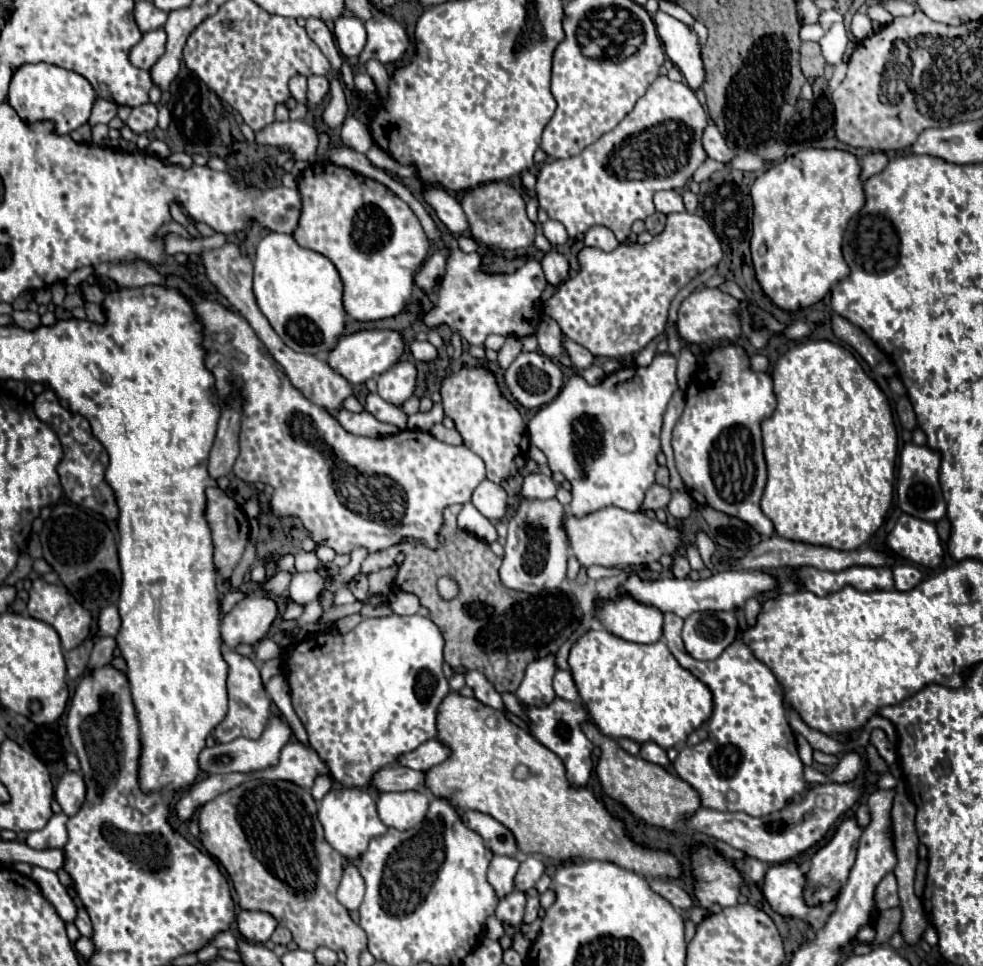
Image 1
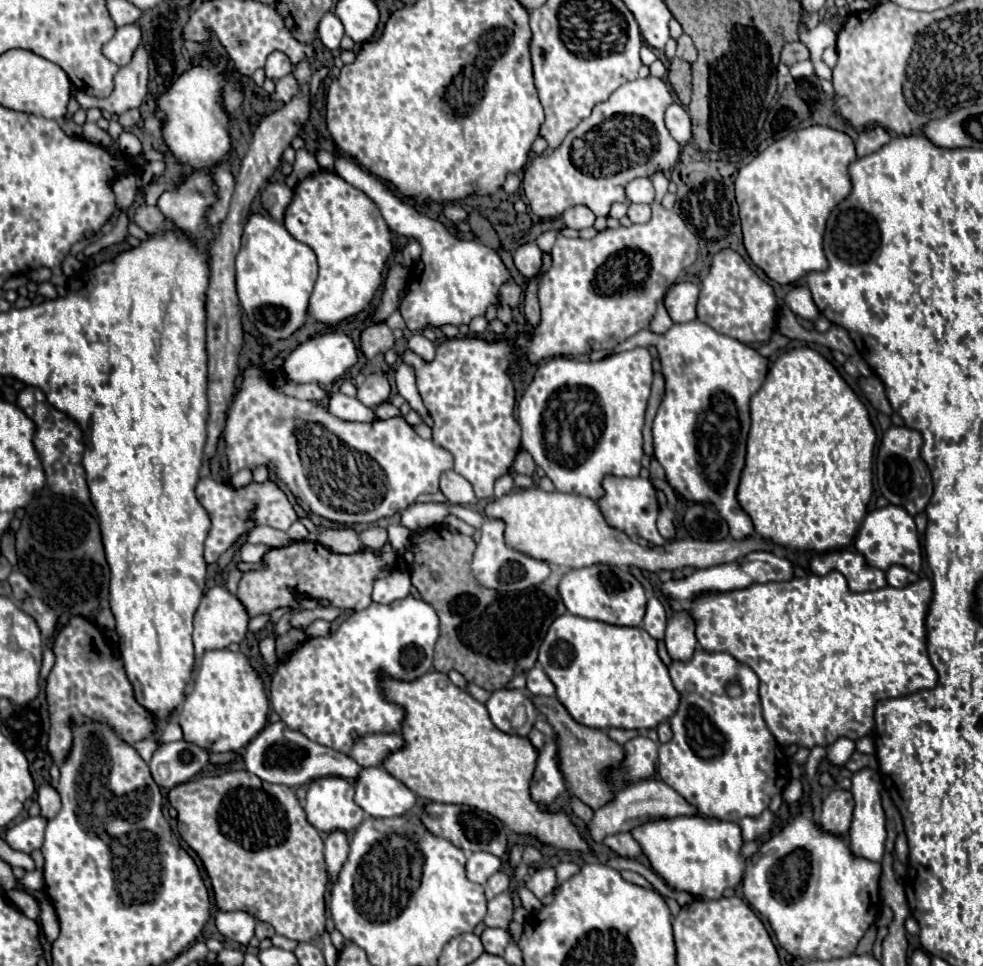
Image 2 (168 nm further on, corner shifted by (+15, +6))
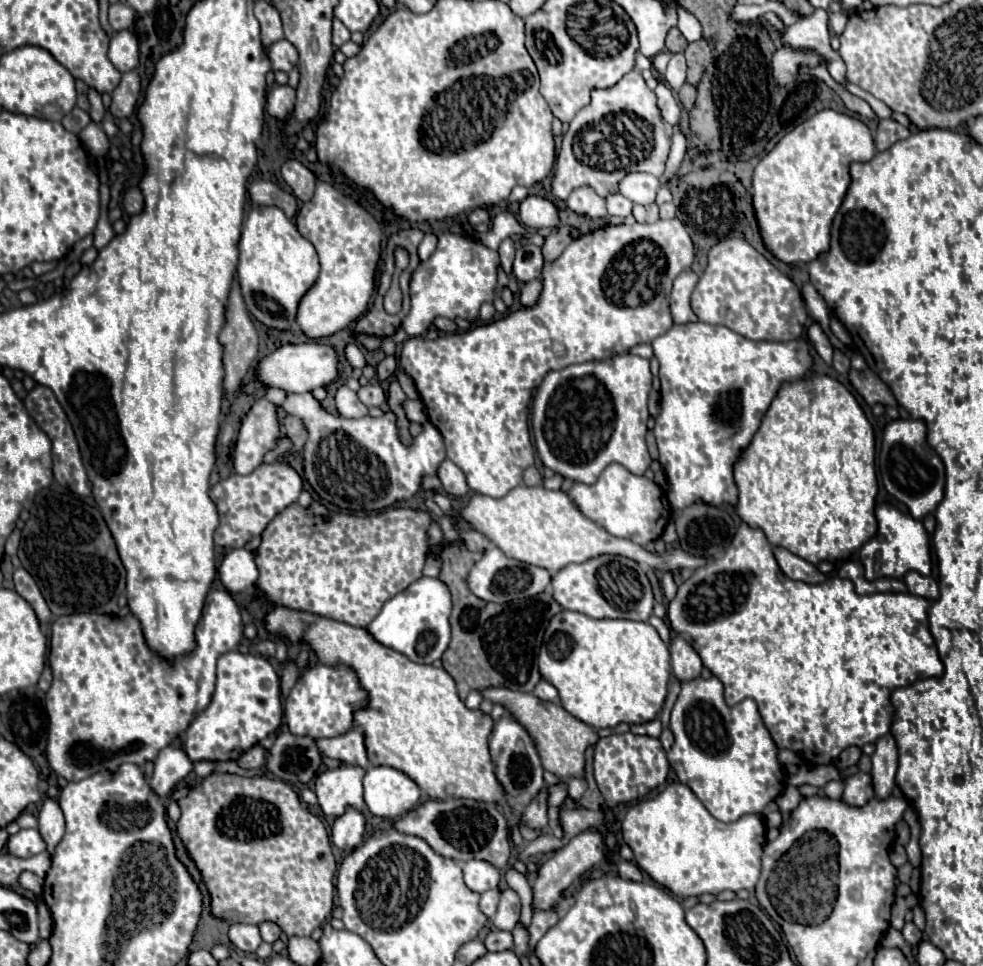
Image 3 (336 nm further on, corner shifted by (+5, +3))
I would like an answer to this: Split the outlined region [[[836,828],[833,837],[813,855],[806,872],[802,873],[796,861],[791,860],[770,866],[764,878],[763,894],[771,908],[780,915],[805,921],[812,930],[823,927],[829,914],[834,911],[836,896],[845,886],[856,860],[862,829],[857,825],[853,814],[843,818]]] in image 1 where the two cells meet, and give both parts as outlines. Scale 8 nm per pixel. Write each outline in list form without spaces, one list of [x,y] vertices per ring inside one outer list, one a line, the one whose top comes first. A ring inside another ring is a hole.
[[[853,814],[843,818],[836,828],[833,837],[813,855],[809,868],[803,873],[806,878],[803,888],[803,900],[808,907],[816,907],[836,900],[836,896],[839,895],[841,888],[845,886],[851,868],[855,864],[862,829],[857,825]]]
[[[796,861],[770,866],[764,878],[763,894],[771,908],[780,915],[792,916],[805,921],[812,930],[818,930],[827,922],[835,909],[835,900],[808,907],[803,900],[804,874]]]

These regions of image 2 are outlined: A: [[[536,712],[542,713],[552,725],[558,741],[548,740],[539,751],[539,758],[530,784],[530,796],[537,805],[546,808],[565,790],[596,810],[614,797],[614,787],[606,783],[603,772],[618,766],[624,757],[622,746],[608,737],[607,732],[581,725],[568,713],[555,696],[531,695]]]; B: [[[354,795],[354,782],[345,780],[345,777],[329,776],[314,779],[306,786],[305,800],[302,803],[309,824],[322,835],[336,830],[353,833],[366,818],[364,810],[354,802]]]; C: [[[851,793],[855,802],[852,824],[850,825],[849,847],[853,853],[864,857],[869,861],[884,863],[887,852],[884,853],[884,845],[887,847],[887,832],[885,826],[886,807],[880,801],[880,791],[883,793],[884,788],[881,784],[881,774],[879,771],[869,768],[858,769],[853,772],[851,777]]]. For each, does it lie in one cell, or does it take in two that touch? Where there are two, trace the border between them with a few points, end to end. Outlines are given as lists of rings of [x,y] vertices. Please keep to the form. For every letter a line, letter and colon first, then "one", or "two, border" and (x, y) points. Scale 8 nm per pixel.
A: two, border (555, 742), (557, 765), (562, 773), (567, 789)
B: one
C: one

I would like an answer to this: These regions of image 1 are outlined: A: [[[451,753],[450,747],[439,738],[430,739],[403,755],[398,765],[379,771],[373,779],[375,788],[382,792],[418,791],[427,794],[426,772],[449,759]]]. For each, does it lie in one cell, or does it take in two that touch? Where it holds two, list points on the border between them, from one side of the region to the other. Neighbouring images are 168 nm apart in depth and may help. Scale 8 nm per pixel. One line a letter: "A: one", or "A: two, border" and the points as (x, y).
A: two, border (399, 764), (412, 768), (425, 772)

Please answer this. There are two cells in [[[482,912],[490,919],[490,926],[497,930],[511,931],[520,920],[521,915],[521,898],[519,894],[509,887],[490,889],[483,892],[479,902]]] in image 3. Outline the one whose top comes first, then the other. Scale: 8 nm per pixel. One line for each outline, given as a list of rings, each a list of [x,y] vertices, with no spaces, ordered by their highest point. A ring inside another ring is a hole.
[[[509,887],[501,888],[500,902],[494,917],[490,919],[490,926],[497,930],[511,931],[520,920],[521,898]]]
[[[501,888],[490,889],[483,892],[480,897],[480,908],[488,919],[492,919],[496,914],[500,902]]]

